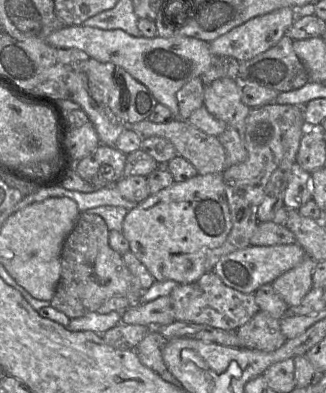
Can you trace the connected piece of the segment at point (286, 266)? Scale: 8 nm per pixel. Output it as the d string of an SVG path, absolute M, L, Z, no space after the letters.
M297 243L253 246L233 251L222 256L214 267L214 272L223 283L242 293L254 293L262 285L272 283L283 273L297 266L305 257L305 250Z

